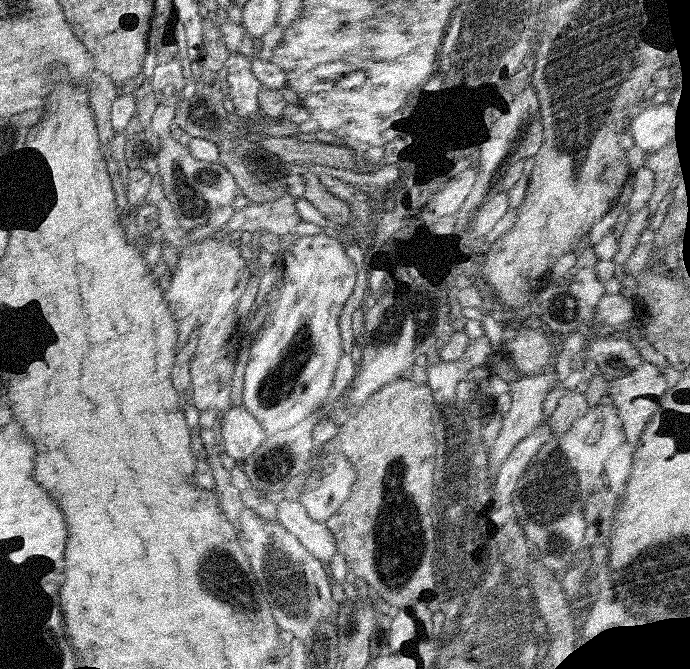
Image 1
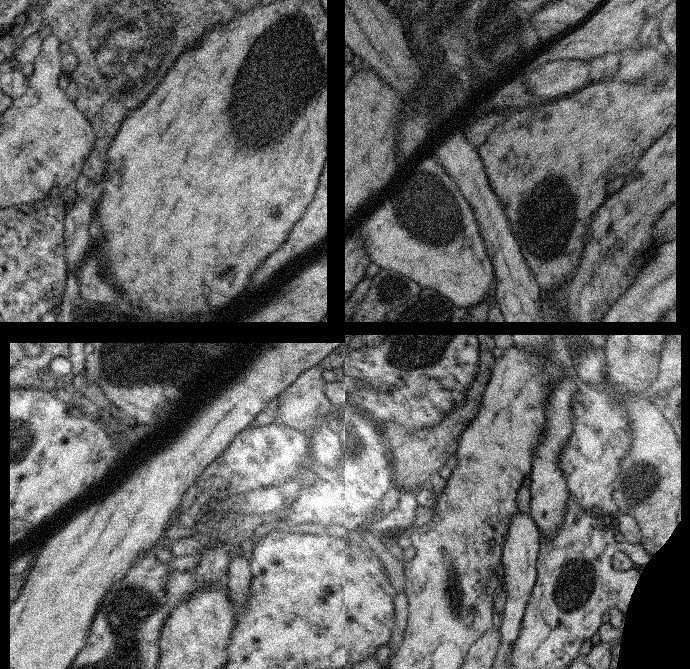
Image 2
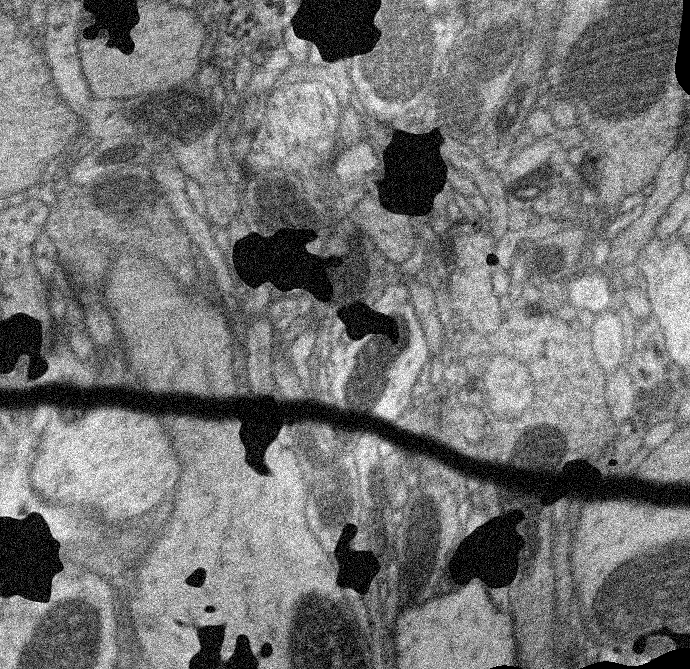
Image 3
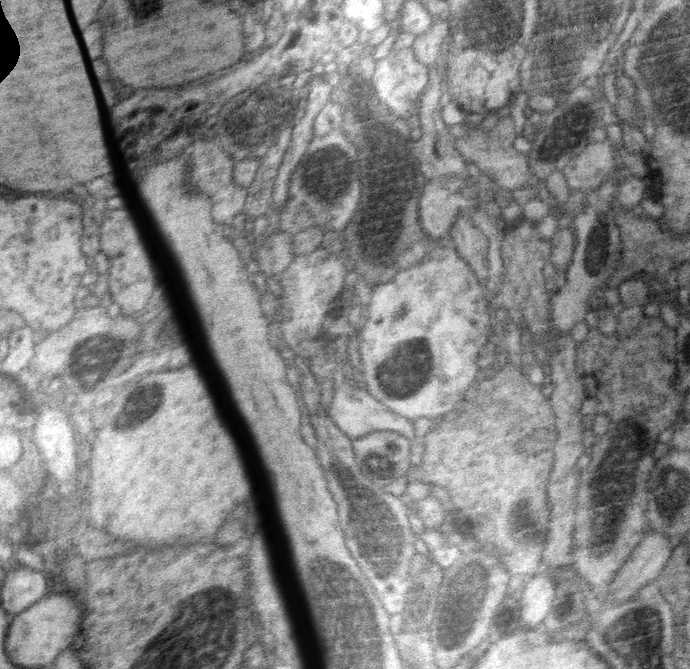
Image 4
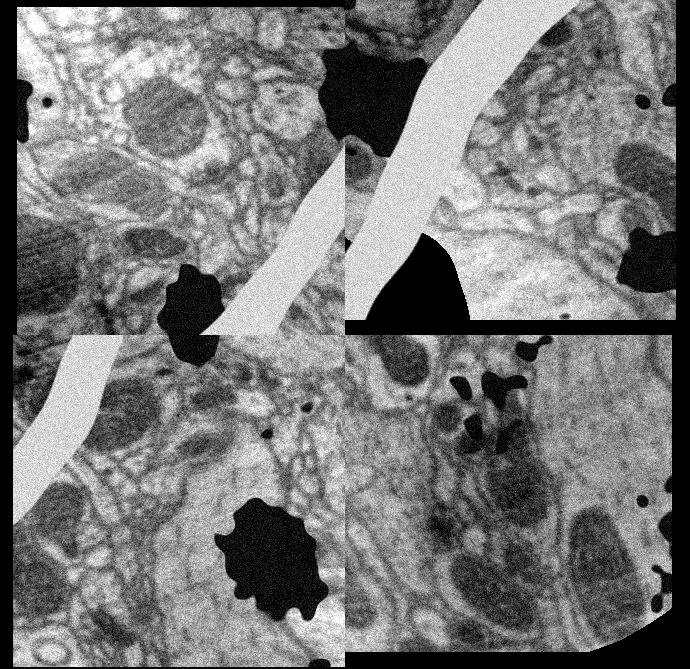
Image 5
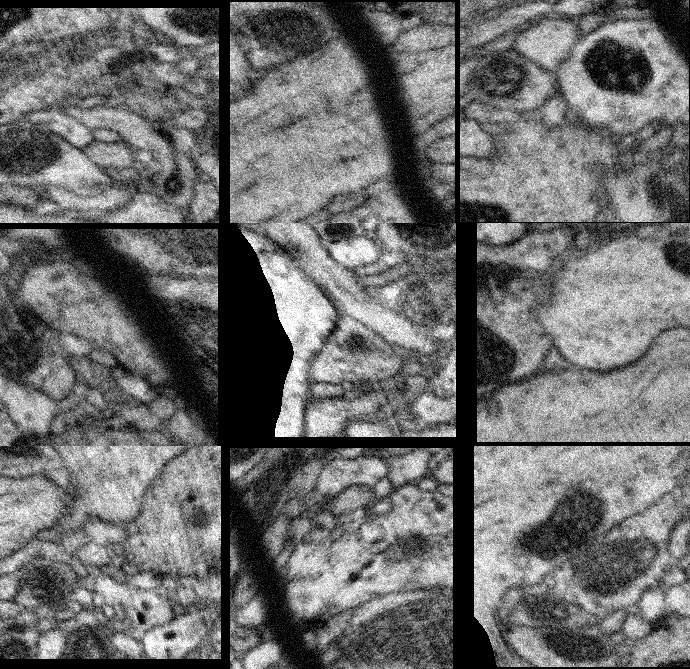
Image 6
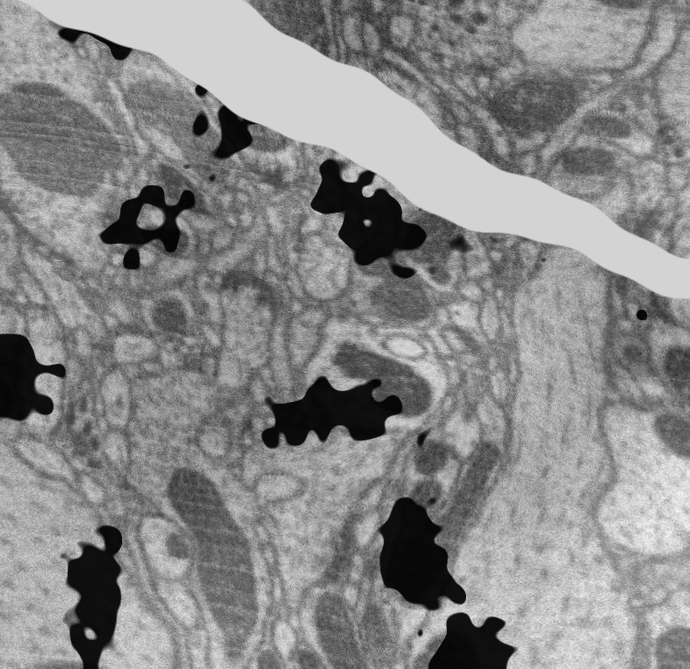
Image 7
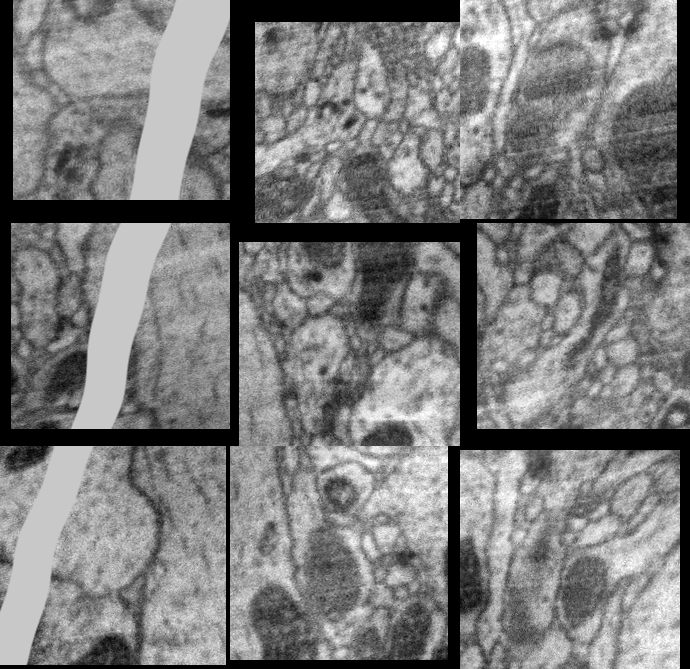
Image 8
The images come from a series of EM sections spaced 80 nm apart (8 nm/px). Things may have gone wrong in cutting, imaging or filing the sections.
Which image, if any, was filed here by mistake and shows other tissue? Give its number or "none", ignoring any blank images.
2

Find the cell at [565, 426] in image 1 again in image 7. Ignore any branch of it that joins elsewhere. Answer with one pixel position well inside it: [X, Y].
[117, 448]

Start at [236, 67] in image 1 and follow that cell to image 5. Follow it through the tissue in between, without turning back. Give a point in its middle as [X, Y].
[291, 112]

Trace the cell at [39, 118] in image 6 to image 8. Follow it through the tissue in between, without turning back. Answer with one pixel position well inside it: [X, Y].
[607, 527]

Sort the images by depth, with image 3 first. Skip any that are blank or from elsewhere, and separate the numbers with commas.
3, 7, 5, 4, 8, 6, 1

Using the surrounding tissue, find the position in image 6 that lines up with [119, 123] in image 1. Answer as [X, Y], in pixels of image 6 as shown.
[70, 553]

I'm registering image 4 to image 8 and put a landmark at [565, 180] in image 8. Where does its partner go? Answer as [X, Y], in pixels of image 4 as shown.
[590, 107]

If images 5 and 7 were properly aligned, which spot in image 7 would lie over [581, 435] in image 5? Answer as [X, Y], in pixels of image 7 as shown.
[505, 541]

